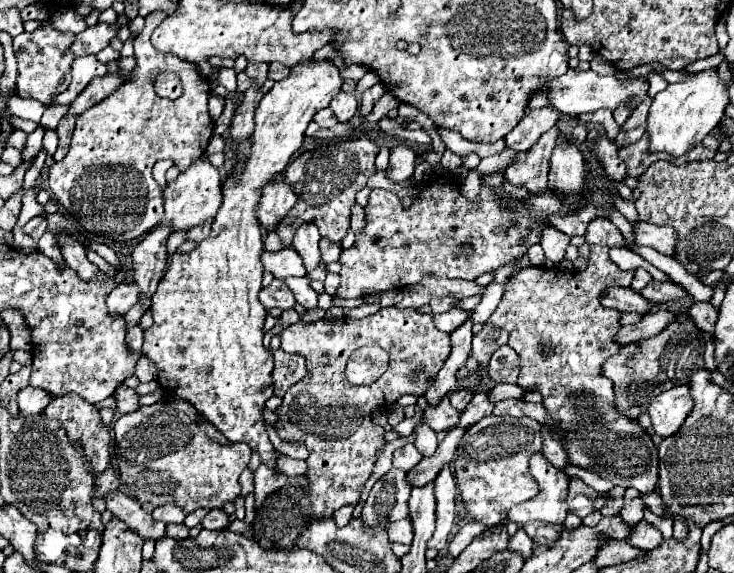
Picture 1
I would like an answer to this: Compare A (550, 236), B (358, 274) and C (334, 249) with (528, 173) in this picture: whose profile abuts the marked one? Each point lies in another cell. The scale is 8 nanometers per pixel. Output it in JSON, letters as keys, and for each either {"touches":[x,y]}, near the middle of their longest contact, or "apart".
{"A":"apart","B":{"touches":[524,187]},"C":"apart"}

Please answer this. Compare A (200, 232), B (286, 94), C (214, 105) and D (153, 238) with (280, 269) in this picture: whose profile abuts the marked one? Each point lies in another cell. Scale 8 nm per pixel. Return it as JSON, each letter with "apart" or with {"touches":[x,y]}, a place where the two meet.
{"A":"apart","B":{"touches":[261,261]},"C":"apart","D":"apart"}

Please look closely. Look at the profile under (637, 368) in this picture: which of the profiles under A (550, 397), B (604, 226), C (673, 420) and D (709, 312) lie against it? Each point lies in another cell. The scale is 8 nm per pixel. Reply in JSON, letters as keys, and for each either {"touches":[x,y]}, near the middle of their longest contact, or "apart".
{"A":{"touches":[613,388]},"B":"apart","C":{"touches":[663,391]},"D":{"touches":[695,324]}}

